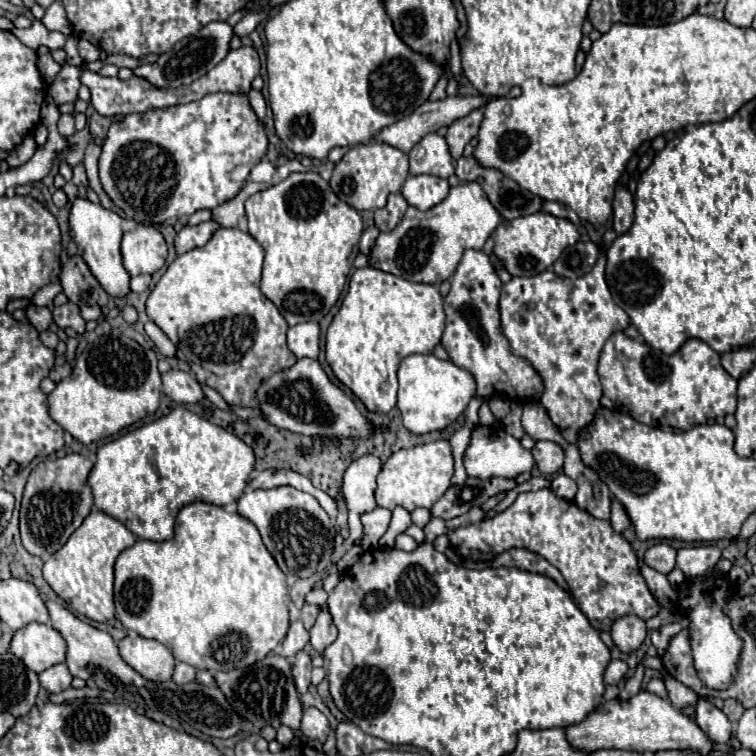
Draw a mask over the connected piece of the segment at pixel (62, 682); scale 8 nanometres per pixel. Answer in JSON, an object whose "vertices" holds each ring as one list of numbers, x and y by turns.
{"vertices":[[64,663,52,665,46,671,38,673,38,679,40,679,40,687,44,687,48,693,60,693,68,689,72,683,72,675]]}

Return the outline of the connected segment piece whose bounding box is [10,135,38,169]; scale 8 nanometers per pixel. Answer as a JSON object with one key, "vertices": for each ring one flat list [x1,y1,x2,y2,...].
{"vertices":[[28,135,20,145,16,145,16,149,10,151,10,167,20,167,24,165,36,151,36,141,34,141,34,135]]}

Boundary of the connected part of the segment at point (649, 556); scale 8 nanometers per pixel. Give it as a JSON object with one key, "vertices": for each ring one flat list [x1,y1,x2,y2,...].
{"vertices":[[660,543,660,545,652,545,646,555,644,555,644,563,652,569,656,569,658,573,664,573,668,575,674,565,676,565,676,551,666,545,666,543]]}

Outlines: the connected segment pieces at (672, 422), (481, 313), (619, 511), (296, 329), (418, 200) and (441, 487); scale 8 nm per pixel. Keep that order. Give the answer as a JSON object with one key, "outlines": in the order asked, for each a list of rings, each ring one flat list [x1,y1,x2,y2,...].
{"outlines":[[[614,333,606,341,600,353,598,375,602,381,604,395,612,399,616,409,620,413,626,411,630,417,634,417,644,425,662,427,662,429,670,429,670,427,690,429,694,425,706,423,708,419,720,415,724,417,736,411,736,379,724,371,724,367,720,365,720,355,700,339,688,339,676,353,664,355,642,341,626,337,624,333]],[[468,249,450,279,450,285,452,287,444,299,446,327,440,343,454,365,472,373,476,379,476,397,484,401,492,397,506,397,508,401,522,405,538,401,542,395,542,377,536,373,536,369,532,369,528,359,516,357,510,351,508,339,504,333,500,333,498,299,502,281,498,279,488,255]],[[612,499,612,519,610,519,610,523,612,523,616,533,622,533,630,525,630,519,628,519,624,507,616,499]],[[314,321,300,323,288,329,288,349,298,357,318,357,320,351,320,327]],[[410,175,402,185,402,197,408,205,426,211,438,205,448,195,448,181,432,175]],[[446,439,416,445,410,449,400,449,384,461,378,473,376,479,378,487,374,491,376,503,386,509,394,509,400,505,408,511,414,511,416,507,432,507,450,487,452,473,454,473,454,459,450,443]]]}

